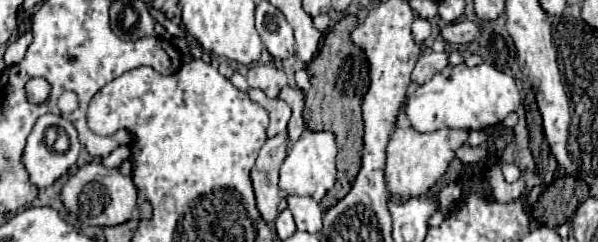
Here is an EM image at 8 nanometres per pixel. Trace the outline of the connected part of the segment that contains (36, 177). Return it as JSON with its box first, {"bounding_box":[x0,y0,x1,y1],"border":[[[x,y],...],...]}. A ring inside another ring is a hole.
{"bounding_box":[23,115,81,187],"border":[[[61,115],[39,117],[39,121],[35,123],[35,127],[33,127],[33,131],[27,139],[25,155],[23,155],[23,161],[25,161],[25,167],[29,171],[31,183],[37,185],[37,187],[53,185],[59,177],[67,175],[67,171],[75,165],[80,150],[81,144],[77,141],[77,131],[67,119],[63,119]],[[51,125],[61,127],[69,137],[71,147],[65,153],[55,153],[51,149],[47,149],[45,131]]]}

